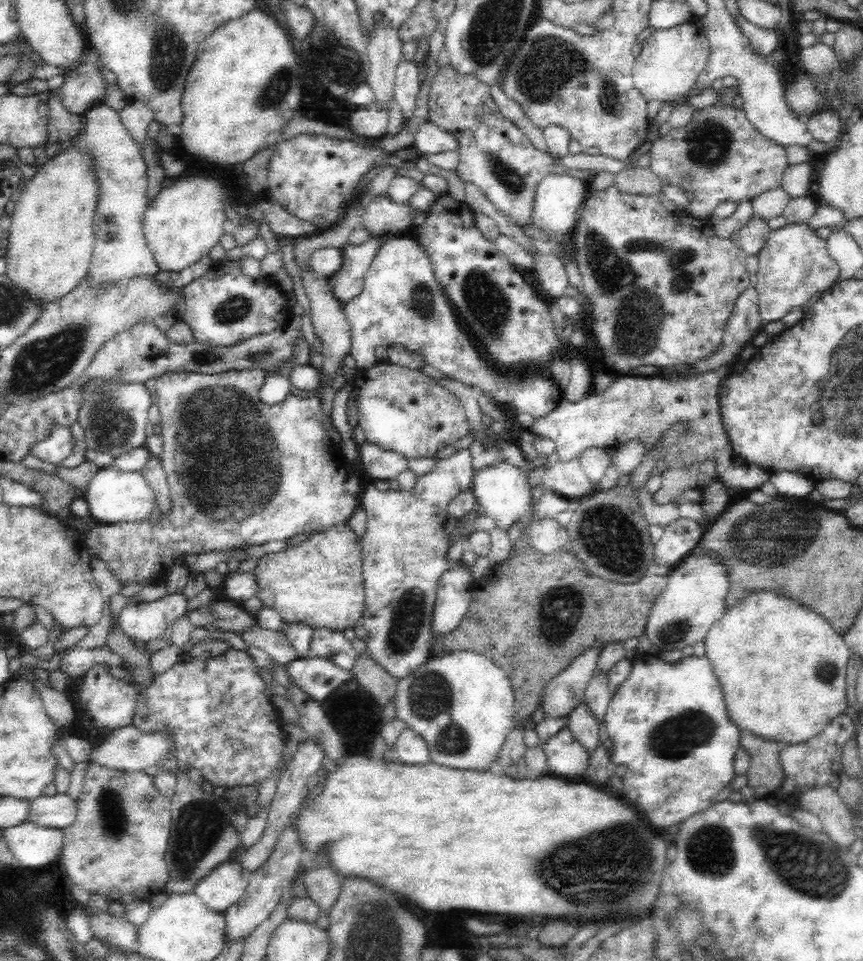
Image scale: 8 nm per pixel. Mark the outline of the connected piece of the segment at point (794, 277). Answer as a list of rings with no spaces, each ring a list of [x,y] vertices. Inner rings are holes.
[[[787,223],[771,230],[764,246],[758,251],[759,269],[754,277],[758,292],[762,324],[780,321],[792,308],[804,306],[818,293],[828,291],[840,279],[840,266],[830,256],[826,239],[822,239],[808,223]]]

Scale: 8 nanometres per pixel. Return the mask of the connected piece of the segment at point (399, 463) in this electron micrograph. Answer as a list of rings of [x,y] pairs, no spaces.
[[[365,441],[358,446],[359,468],[362,472],[378,480],[396,479],[400,472],[408,470],[408,459],[399,452],[380,448]]]

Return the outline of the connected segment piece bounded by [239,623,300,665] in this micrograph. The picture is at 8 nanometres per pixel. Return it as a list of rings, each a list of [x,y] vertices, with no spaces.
[[[256,623],[239,635],[242,640],[246,641],[246,644],[261,648],[266,654],[269,654],[273,662],[278,662],[278,664],[287,665],[300,657],[296,654],[289,638],[281,630],[265,629]]]

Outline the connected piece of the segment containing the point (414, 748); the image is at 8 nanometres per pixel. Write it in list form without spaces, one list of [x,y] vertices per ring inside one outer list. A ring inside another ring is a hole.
[[[406,727],[394,742],[395,761],[408,765],[431,762],[426,741],[415,731]]]

